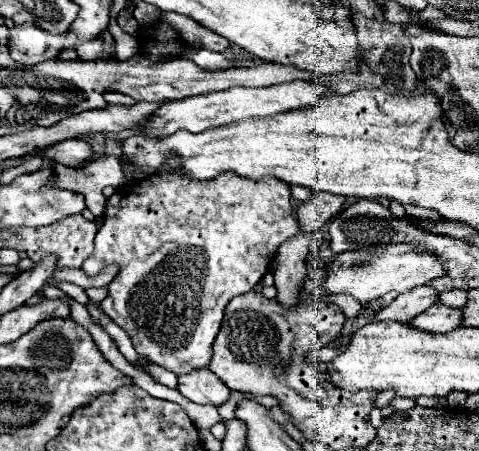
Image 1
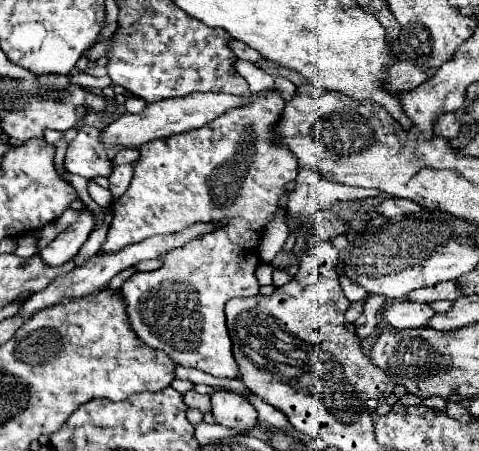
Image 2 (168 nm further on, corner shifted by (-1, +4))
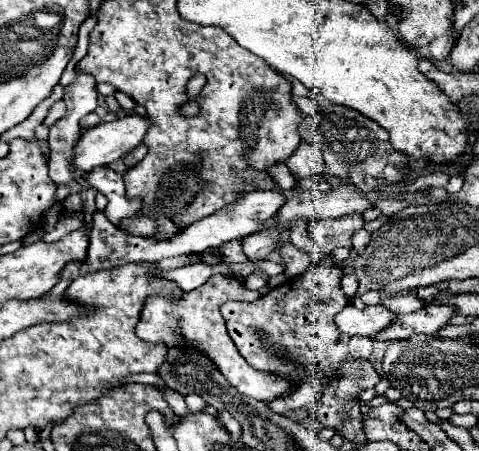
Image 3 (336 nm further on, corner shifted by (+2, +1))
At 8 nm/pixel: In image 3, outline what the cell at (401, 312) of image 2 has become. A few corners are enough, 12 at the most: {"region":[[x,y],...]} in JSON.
{"region":[[344,307],[334,323],[346,335],[376,335],[396,313],[374,307]]}

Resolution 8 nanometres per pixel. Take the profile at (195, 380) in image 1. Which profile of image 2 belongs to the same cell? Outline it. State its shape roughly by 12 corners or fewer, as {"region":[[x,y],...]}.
{"region":[[225,390],[211,392],[217,424],[249,430],[257,422],[255,408]]}

